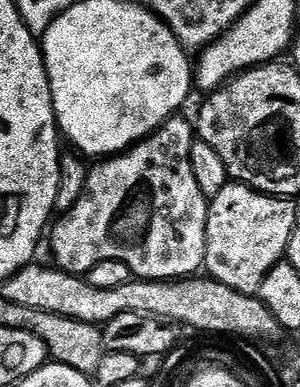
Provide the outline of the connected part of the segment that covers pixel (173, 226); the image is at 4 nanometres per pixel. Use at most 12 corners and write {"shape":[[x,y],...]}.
{"shape":[[168,119],[89,170],[59,270],[203,268],[210,199]]}

